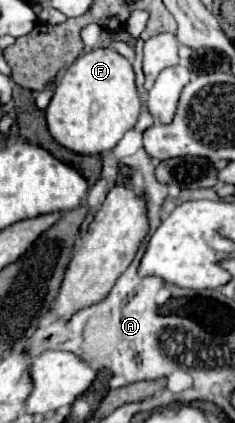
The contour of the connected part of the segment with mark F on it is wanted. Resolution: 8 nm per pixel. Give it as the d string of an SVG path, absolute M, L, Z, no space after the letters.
M93 49L81 55L57 83L45 111L49 133L65 149L79 155L101 155L111 151L121 137L137 123L141 99L135 87L131 63L115 49Z

